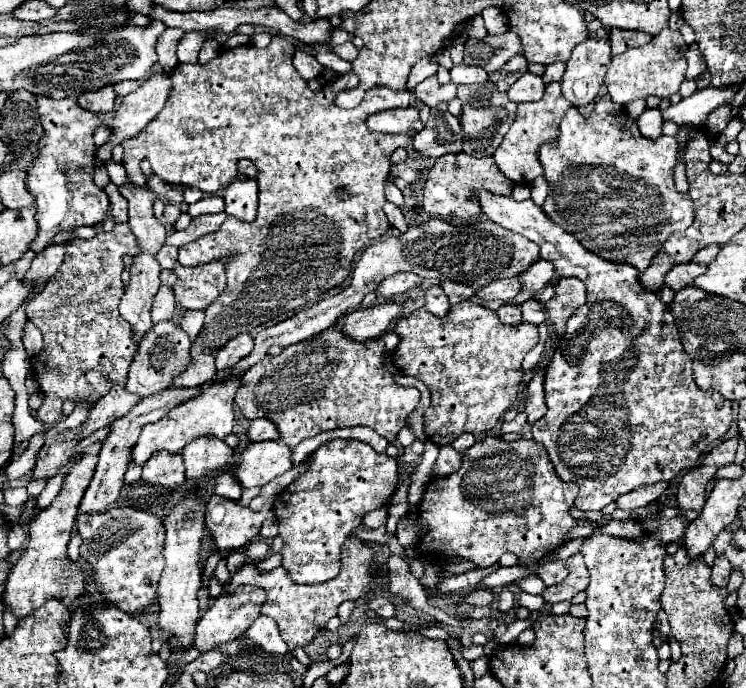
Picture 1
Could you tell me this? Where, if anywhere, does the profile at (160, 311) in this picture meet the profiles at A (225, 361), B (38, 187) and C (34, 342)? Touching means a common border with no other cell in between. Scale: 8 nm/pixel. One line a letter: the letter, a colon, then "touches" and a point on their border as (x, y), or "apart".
A: apart
B: apart
C: apart

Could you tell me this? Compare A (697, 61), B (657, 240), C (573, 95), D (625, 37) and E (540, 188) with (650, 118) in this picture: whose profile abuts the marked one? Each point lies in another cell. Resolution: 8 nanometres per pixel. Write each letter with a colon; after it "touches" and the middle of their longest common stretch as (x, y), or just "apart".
A: apart
B: touches (644, 135)
C: apart
D: apart
E: apart

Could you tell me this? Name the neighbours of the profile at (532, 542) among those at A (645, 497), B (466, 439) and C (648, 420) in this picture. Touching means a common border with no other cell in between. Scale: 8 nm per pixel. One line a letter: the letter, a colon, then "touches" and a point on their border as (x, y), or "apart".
A: apart
B: touches (469, 447)
C: touches (555, 470)

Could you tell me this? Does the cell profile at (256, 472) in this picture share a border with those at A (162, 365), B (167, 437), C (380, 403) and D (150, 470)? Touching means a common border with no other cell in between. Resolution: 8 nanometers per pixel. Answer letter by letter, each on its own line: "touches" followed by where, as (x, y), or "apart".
A: apart
B: apart
C: touches (285, 443)
D: apart

